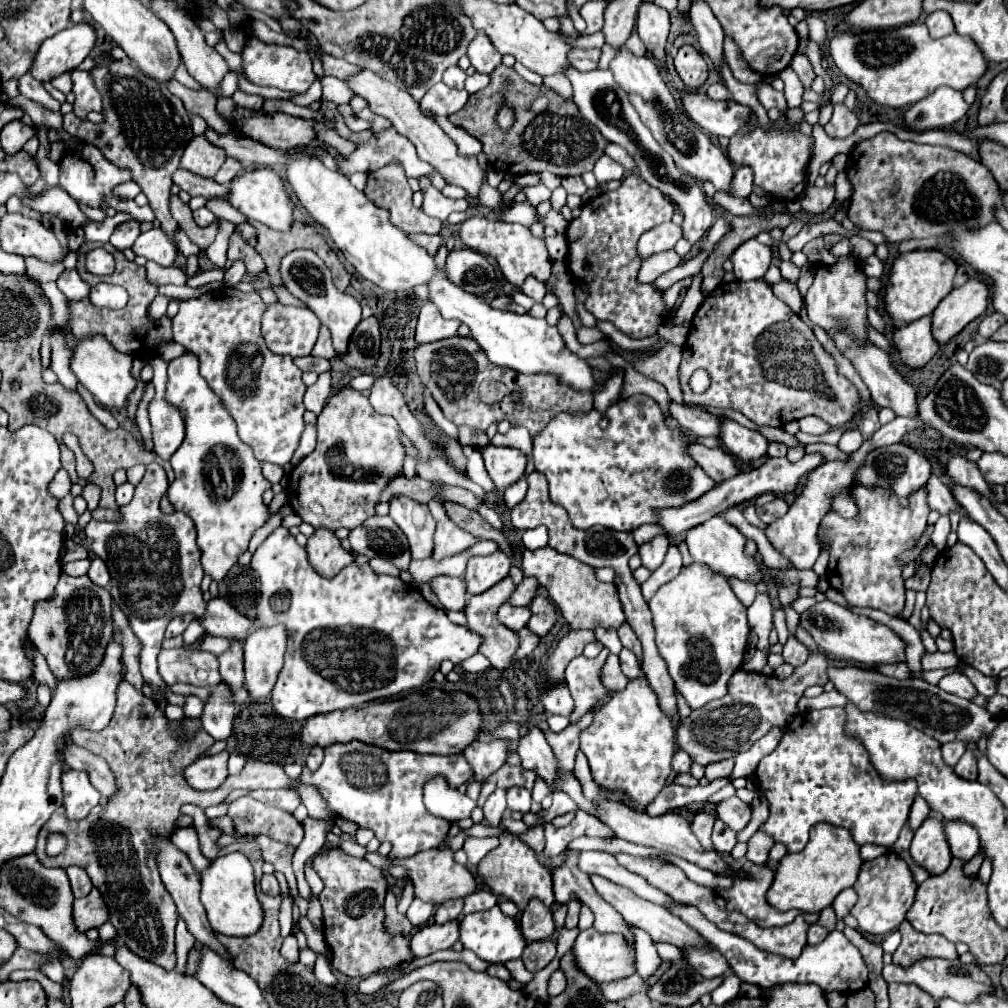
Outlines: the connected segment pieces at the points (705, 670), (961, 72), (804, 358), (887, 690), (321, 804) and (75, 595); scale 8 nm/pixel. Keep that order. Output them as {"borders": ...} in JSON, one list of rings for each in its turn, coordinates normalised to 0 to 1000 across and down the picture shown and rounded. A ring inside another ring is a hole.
{"borders":[[[[686,560],[674,567],[666,577],[658,579],[650,591],[644,595],[644,603],[648,607],[648,621],[652,627],[652,643],[658,655],[664,661],[664,669],[670,677],[670,683],[680,690],[686,702],[695,702],[697,698],[717,692],[721,688],[721,677],[727,667],[735,661],[735,655],[741,645],[743,617],[741,603],[729,591],[721,575],[713,575],[713,571],[705,571],[697,560]]],[[[936,10],[924,12],[918,24],[898,24],[892,28],[880,28],[876,32],[830,34],[822,44],[824,58],[842,79],[860,89],[862,97],[884,107],[904,105],[932,85],[957,89],[959,85],[969,83],[979,69],[979,62],[971,52],[971,46],[961,36],[951,36],[945,28],[943,16]]],[[[731,278],[725,282],[715,282],[697,298],[686,317],[684,333],[678,343],[676,385],[682,401],[701,401],[713,407],[727,405],[739,411],[751,423],[769,425],[777,425],[781,419],[799,413],[811,413],[824,425],[834,425],[840,423],[856,403],[856,395],[852,393],[850,385],[830,369],[828,355],[818,349],[803,319],[791,313],[777,298],[773,298],[757,278]],[[693,365],[705,375],[705,383],[697,391],[689,391],[684,383],[686,371]]],[[[824,663],[822,675],[834,688],[838,688],[844,696],[848,696],[850,702],[856,702],[858,706],[872,706],[884,712],[900,714],[900,718],[920,726],[920,730],[932,734],[934,738],[945,734],[971,736],[973,732],[981,732],[991,718],[991,714],[987,712],[985,720],[985,710],[977,702],[965,696],[959,698],[959,694],[951,694],[949,690],[943,690],[936,687],[932,681],[920,679],[918,675],[910,673],[890,675],[854,663]]],[[[122,675],[116,687],[114,708],[106,724],[70,726],[70,734],[76,740],[102,750],[106,758],[110,758],[110,764],[116,770],[118,786],[102,800],[96,812],[70,815],[64,813],[63,800],[57,802],[41,821],[35,841],[41,857],[45,859],[82,859],[108,901],[108,913],[116,921],[116,931],[128,942],[164,962],[174,960],[174,919],[178,907],[174,905],[174,897],[158,873],[150,833],[154,827],[168,831],[168,827],[174,823],[174,813],[178,812],[178,802],[182,798],[193,798],[203,804],[207,800],[219,798],[233,782],[283,782],[297,786],[297,792],[305,800],[309,812],[330,812],[318,788],[311,780],[287,772],[277,758],[247,754],[239,768],[227,770],[225,776],[221,776],[213,786],[193,786],[191,782],[186,782],[186,778],[182,778],[182,762],[191,758],[191,754],[197,752],[211,738],[211,734],[201,722],[195,724],[189,732],[182,734],[182,724],[182,716],[172,724],[158,698]],[[53,825],[63,827],[66,831],[66,839],[61,847],[47,849],[45,837],[47,829]]],[[[61,567],[59,577],[55,581],[55,589],[49,595],[35,599],[35,609],[31,613],[31,619],[27,623],[27,629],[35,643],[45,651],[51,667],[55,673],[63,675],[66,671],[82,671],[90,667],[90,663],[98,661],[98,653],[102,653],[102,643],[106,643],[106,635],[112,631],[112,615],[110,615],[110,589],[106,583],[98,583],[96,579],[90,579],[88,571],[72,573],[64,567]]]]}

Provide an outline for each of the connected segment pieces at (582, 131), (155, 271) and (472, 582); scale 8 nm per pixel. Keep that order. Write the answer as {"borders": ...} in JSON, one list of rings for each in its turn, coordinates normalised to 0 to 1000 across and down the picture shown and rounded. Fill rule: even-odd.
{"borders":[[[[495,63],[489,71],[487,71],[487,83],[481,89],[475,89],[471,93],[465,95],[463,107],[459,105],[455,111],[451,111],[447,115],[447,121],[459,129],[463,129],[467,135],[471,135],[479,147],[481,153],[485,157],[485,163],[493,169],[497,169],[499,173],[521,173],[521,171],[539,171],[545,169],[553,175],[576,175],[578,171],[588,169],[590,161],[600,153],[600,145],[604,143],[604,139],[582,119],[578,119],[578,115],[574,113],[574,107],[570,105],[568,97],[559,97],[557,93],[545,89],[543,85],[531,85],[525,83],[523,79],[519,79],[509,66],[499,65]],[[503,103],[503,107],[507,107],[511,111],[511,121],[509,127],[499,129],[493,121],[491,115],[495,111],[495,107],[499,107]]],[[[146,260],[144,266],[146,266],[146,276],[156,284],[162,284],[162,282],[182,284],[184,278],[186,278],[184,270],[180,266],[176,266],[176,264],[160,264],[156,260]]],[[[499,548],[467,554],[461,567],[465,589],[477,589],[485,585],[505,569],[505,563],[507,563],[507,556]]]]}

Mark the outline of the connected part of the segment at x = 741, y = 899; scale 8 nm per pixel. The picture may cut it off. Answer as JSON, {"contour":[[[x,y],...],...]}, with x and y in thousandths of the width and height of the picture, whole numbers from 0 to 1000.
{"contour":[[[715,847],[717,853],[723,857],[725,863],[737,863],[743,867],[743,871],[733,871],[733,869],[725,869],[727,871],[727,879],[721,881],[721,883],[715,883],[715,881],[709,881],[709,885],[721,895],[721,903],[731,903],[735,907],[739,907],[745,915],[749,915],[751,919],[778,919],[785,916],[788,911],[793,908],[793,903],[786,902],[779,905],[771,905],[769,901],[765,901],[759,893],[759,887],[761,887],[761,881],[765,879],[765,873],[767,873],[767,863],[761,861],[761,859],[751,859],[747,855],[743,855],[741,851],[733,851],[729,853],[725,847]]]}

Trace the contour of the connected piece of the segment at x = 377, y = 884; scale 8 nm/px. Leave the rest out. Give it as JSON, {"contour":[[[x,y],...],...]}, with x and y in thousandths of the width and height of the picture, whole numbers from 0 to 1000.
{"contour":[[[338,841],[313,849],[311,861],[322,875],[322,881],[316,889],[320,899],[320,929],[330,944],[328,958],[334,964],[348,970],[364,970],[372,964],[392,962],[410,950],[402,929],[388,929],[380,919],[384,873],[378,861],[368,859],[360,851],[346,849]]]}

